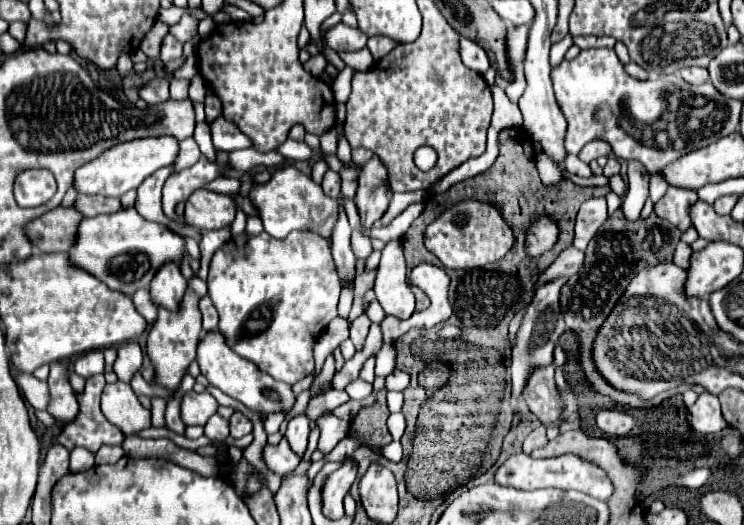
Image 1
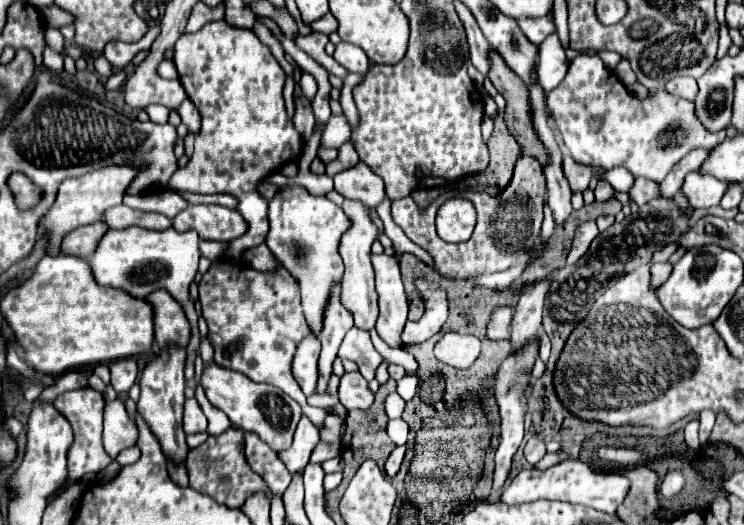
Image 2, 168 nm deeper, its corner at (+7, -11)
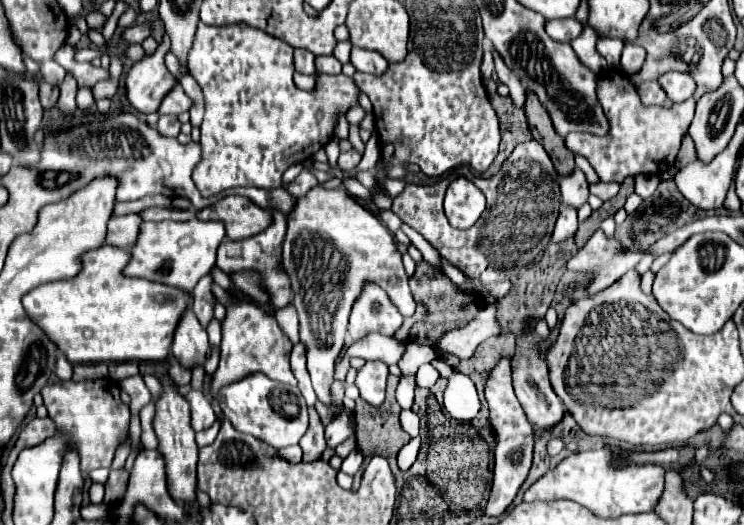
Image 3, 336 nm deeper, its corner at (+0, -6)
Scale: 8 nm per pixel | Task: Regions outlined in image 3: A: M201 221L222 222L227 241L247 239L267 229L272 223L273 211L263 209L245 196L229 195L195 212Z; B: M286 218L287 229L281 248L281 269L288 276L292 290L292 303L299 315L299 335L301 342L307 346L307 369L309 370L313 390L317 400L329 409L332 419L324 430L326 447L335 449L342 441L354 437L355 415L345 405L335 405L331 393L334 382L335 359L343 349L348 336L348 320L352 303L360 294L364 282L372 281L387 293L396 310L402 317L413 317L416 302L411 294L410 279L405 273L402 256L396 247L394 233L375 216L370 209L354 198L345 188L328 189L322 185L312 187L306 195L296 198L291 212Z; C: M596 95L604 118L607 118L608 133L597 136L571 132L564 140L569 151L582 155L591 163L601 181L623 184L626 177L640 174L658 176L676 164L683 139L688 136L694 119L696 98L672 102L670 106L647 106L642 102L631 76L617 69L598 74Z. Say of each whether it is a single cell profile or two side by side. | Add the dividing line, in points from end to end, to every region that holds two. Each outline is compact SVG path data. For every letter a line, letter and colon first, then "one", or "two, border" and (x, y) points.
A: one
B: one
C: one

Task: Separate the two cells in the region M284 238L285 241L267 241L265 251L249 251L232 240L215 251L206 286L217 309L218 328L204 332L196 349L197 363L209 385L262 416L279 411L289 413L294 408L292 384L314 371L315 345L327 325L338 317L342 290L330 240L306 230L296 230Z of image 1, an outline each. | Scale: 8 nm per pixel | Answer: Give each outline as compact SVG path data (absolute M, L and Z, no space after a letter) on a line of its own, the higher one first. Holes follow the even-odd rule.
M296 230L285 241L267 241L265 251L249 251L229 240L215 251L206 279L209 296L218 313L218 330L234 353L253 361L275 380L294 384L314 371L314 348L327 325L338 317L342 283L336 272L330 240L306 230Z
M218 328L203 333L197 344L196 360L202 375L207 377L209 385L237 399L253 412L265 416L279 411L289 413L294 408L296 396L292 390L292 384L275 380L268 373L261 371L253 361L248 361L234 353L233 349L229 348L226 337L219 332Z

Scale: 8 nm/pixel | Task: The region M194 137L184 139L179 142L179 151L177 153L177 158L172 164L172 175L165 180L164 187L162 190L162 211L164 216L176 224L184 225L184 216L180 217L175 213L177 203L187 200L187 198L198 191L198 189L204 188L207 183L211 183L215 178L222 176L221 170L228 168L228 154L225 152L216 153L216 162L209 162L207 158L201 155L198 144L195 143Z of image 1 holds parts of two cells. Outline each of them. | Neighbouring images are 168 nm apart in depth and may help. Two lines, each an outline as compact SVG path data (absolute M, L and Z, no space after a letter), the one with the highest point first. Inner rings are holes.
M190 137L179 142L177 158L175 158L172 164L172 174L195 165L196 161L199 161L202 156L198 144L195 143L196 141L193 138Z
M225 152L216 153L216 162L209 162L207 158L201 156L195 165L178 171L170 175L165 180L162 190L162 211L164 216L176 224L184 225L184 216L180 217L175 213L177 203L187 200L187 198L204 188L207 183L211 183L215 178L222 176L221 170L228 168L228 154Z

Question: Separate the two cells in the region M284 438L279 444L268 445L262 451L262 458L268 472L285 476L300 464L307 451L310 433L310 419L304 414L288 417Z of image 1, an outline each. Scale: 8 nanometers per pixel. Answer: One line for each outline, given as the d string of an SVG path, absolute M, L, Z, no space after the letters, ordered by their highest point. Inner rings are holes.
M304 414L288 417L287 428L284 435L288 441L290 449L295 452L299 459L303 459L307 451L307 440L310 433L310 419Z
M282 438L276 445L266 444L262 458L268 472L280 476L285 476L300 464L299 457L290 449L286 438Z

